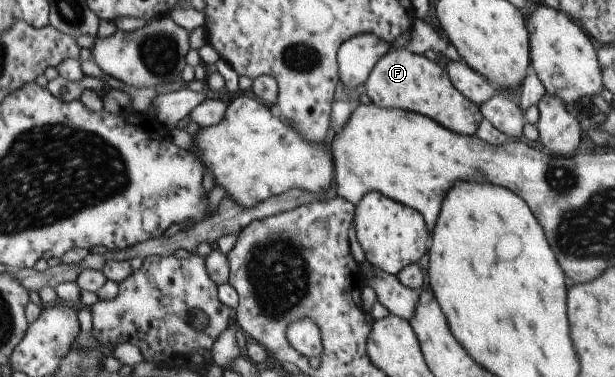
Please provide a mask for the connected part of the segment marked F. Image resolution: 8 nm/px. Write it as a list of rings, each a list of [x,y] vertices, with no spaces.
[[[390,48],[370,69],[364,81],[366,96],[382,109],[400,109],[426,116],[460,135],[474,136],[483,117],[478,106],[466,99],[449,80],[444,64],[404,48]]]

